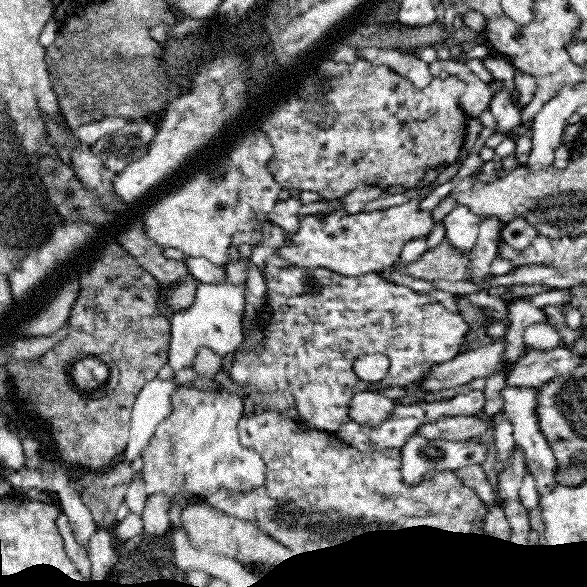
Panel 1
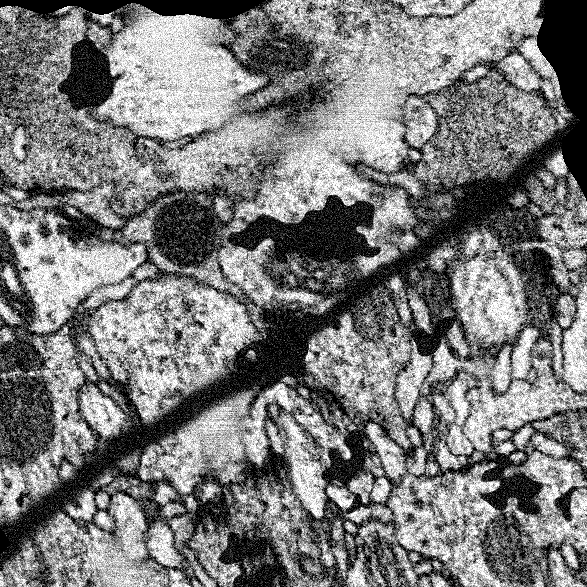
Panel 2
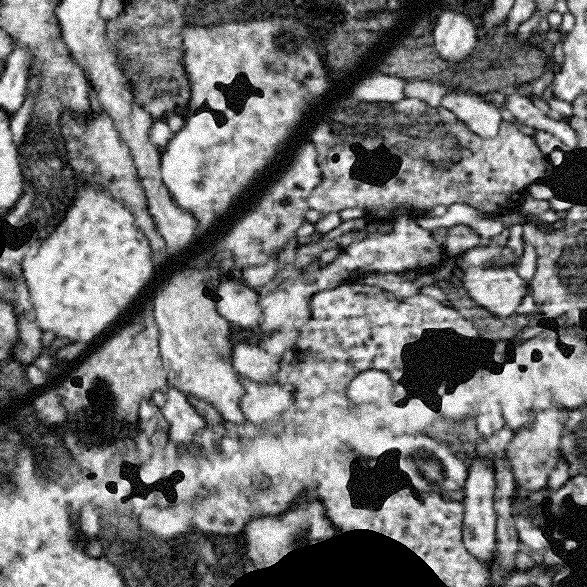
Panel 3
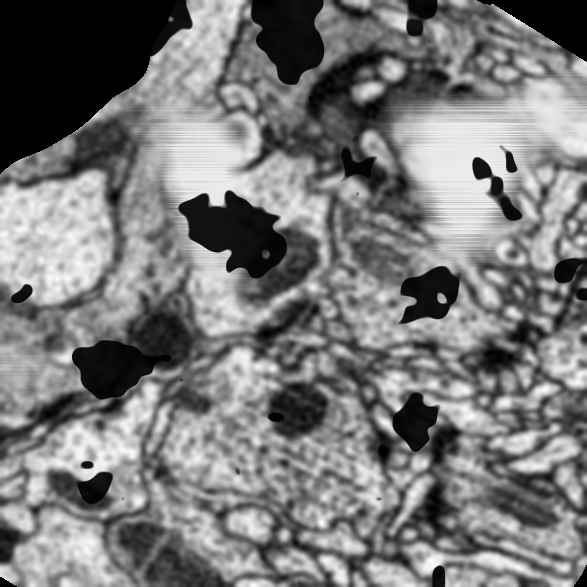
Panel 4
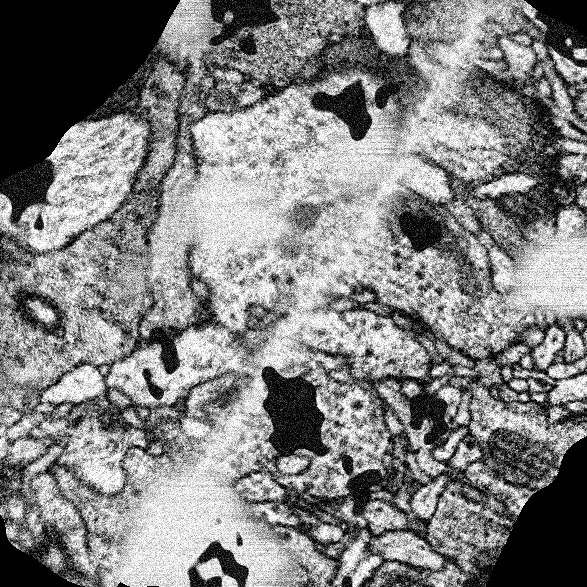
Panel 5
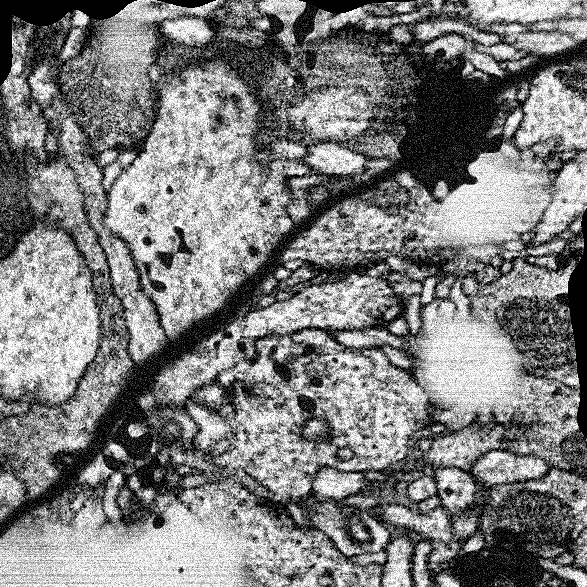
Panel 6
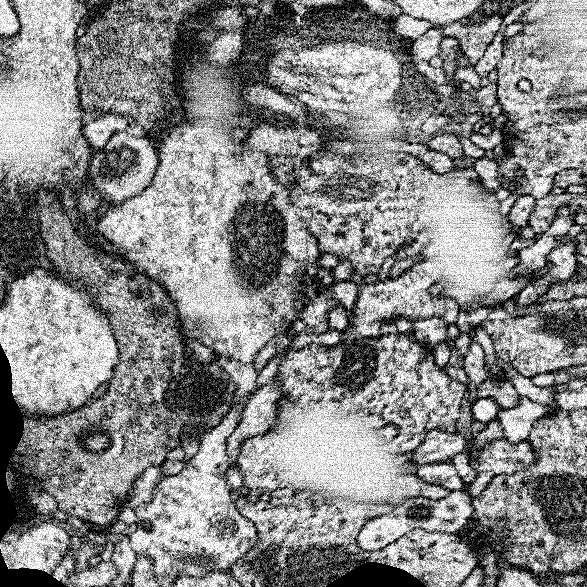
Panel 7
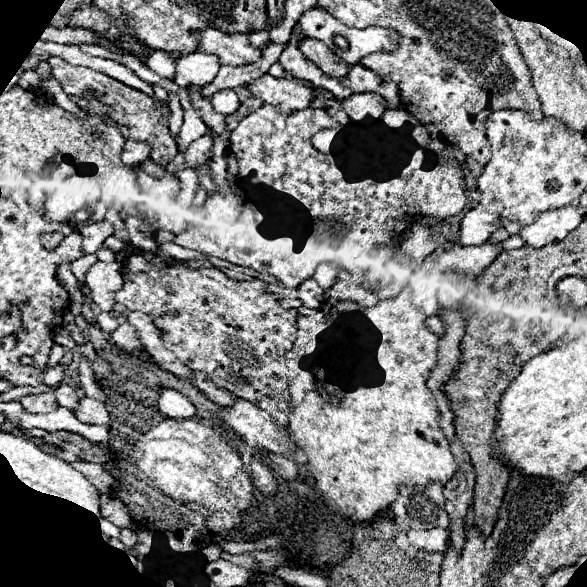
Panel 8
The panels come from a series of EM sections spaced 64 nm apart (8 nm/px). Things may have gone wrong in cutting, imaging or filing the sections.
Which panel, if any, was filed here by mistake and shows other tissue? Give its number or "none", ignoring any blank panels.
none

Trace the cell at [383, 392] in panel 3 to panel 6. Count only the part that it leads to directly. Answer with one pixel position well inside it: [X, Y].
[316, 429]

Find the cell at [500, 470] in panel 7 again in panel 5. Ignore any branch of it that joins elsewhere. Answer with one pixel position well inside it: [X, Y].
[402, 546]

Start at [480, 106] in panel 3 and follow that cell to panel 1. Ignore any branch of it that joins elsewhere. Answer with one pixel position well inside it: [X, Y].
[418, 72]

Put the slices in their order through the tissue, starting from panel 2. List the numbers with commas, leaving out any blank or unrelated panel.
2, 4, 7, 8, 1, 5, 6, 3

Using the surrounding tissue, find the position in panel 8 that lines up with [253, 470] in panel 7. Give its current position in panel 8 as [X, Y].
[456, 185]

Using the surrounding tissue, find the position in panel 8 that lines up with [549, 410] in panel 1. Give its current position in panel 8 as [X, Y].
[244, 14]

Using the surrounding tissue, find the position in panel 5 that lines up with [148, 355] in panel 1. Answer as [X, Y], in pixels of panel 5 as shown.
[102, 347]

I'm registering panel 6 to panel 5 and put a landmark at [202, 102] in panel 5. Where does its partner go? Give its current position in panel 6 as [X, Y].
[94, 193]

